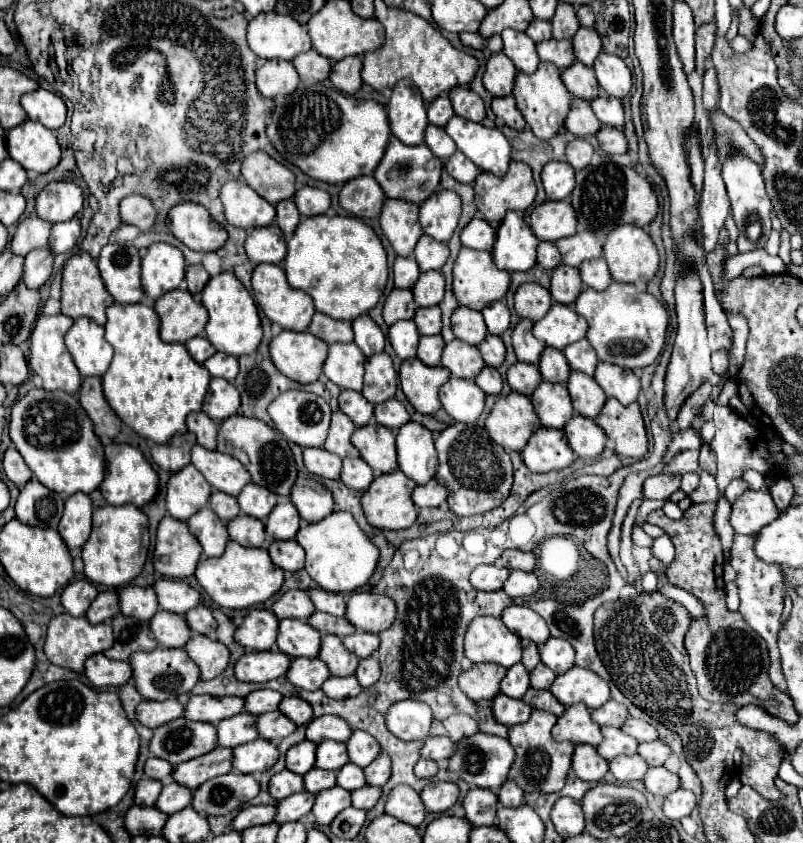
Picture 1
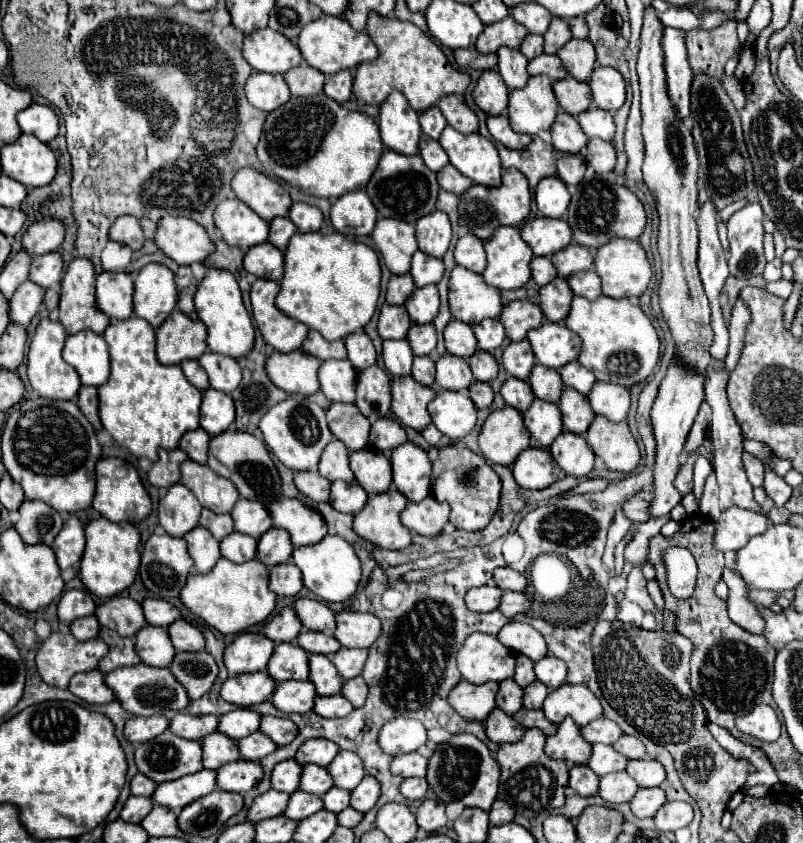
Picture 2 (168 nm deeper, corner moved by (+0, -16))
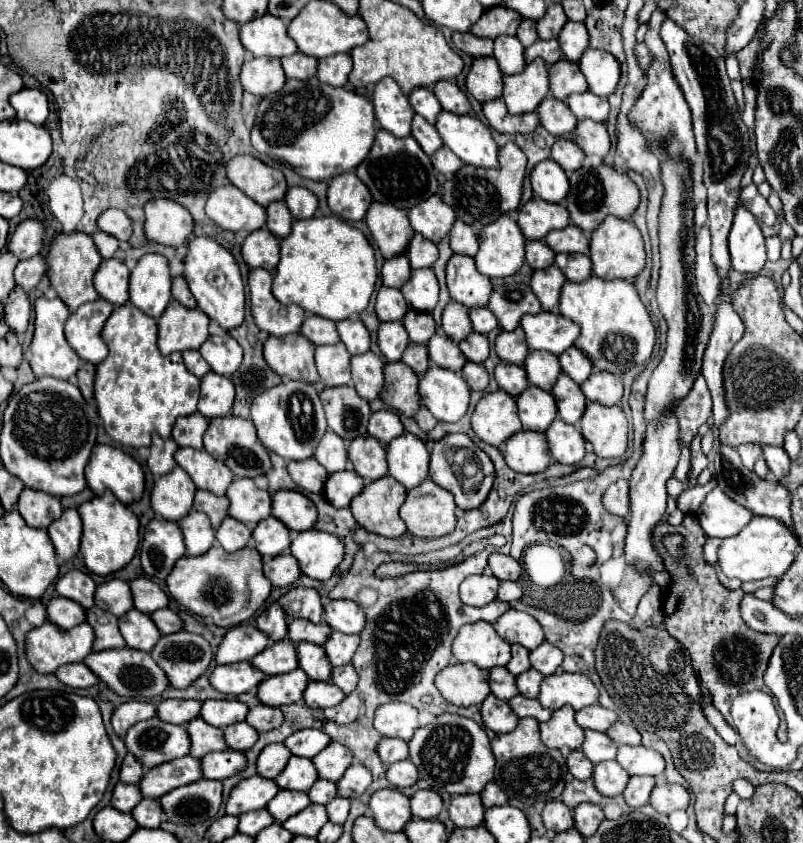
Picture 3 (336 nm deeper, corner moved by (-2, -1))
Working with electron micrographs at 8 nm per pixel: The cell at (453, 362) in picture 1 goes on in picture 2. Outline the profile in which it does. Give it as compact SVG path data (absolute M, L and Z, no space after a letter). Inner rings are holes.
M445 354L443 358L437 360L435 366L437 366L437 384L443 390L465 392L475 382L469 362L463 358L457 358L453 354Z

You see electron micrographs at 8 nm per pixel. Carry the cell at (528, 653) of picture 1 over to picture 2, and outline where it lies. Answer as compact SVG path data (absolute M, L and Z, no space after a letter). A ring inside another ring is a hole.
M517 656L517 670L515 670L515 676L513 680L521 686L521 688L527 688L531 682L535 682L535 672L533 672L533 662L527 658L527 656Z

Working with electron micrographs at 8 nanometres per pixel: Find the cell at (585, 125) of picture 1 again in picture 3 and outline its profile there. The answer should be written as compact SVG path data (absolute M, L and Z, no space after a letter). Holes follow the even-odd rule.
M545 97L539 107L539 123L551 133L551 135L569 135L575 125L577 125L577 117L571 113L571 109L567 109L567 105L555 97Z

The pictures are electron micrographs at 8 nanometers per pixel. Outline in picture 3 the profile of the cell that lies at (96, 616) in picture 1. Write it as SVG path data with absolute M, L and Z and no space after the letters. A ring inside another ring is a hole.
M51 597L47 603L47 619L63 629L73 629L85 621L85 609L69 599Z

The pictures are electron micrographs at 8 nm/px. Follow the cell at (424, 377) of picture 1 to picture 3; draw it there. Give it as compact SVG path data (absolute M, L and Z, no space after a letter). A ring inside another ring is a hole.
M403 361L387 363L385 365L385 385L381 391L383 403L397 409L399 413L413 417L419 411L419 395L417 395L419 377L413 373L411 367L403 365Z

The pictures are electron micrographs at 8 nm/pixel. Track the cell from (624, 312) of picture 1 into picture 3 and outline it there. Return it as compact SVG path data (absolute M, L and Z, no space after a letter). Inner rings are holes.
M591 275L583 283L567 281L559 297L559 313L581 327L575 347L589 357L593 367L623 375L635 365L645 363L655 347L655 325L641 303L635 285L625 279L601 279Z

